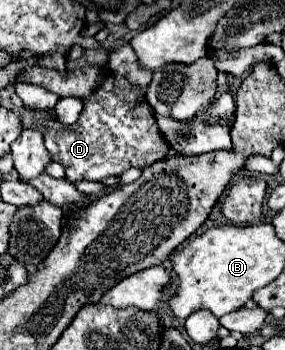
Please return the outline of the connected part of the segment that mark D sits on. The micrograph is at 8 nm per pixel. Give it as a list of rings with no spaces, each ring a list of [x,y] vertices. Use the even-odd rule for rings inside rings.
[[[103,65],[103,79],[99,87],[83,101],[83,111],[75,125],[69,129],[49,129],[45,133],[45,147],[51,161],[65,167],[65,179],[75,181],[101,181],[107,177],[119,177],[129,167],[147,167],[161,161],[169,153],[169,145],[157,129],[153,107],[145,101],[141,87],[131,85],[123,75],[113,73]]]

